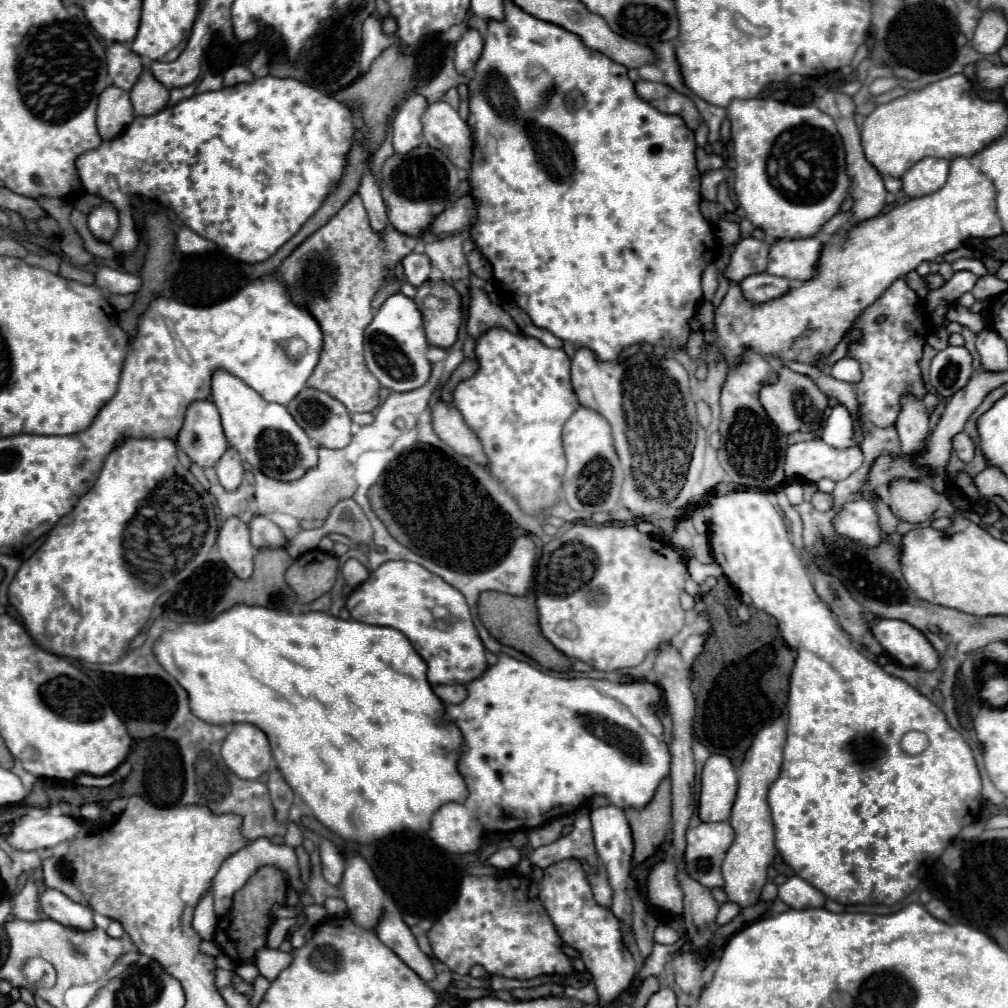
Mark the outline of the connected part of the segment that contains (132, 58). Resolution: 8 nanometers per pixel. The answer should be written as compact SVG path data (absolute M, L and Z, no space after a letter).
M115 42L107 48L107 70L115 86L131 90L143 70L143 64L141 58L131 52L129 46Z

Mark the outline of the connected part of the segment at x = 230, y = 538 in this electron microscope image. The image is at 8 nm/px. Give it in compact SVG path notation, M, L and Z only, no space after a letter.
M227 518L221 524L219 538L217 538L217 548L221 554L221 560L239 576L239 578L249 578L253 574L253 556L255 548L249 540L249 528L245 522L239 518Z

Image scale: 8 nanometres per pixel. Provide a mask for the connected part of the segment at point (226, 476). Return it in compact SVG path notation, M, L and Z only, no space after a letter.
M229 448L221 458L219 458L219 464L215 464L215 470L217 470L217 476L219 476L219 482L223 484L225 490L235 490L241 480L243 480L243 464L241 464L241 458L239 454Z

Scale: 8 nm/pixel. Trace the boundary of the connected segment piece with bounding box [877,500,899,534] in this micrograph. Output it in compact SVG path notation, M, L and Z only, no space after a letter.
M881 500L877 502L877 514L879 514L879 522L881 522L883 532L887 532L887 534L895 534L899 520L891 514L891 510L887 508L887 504L881 502Z

